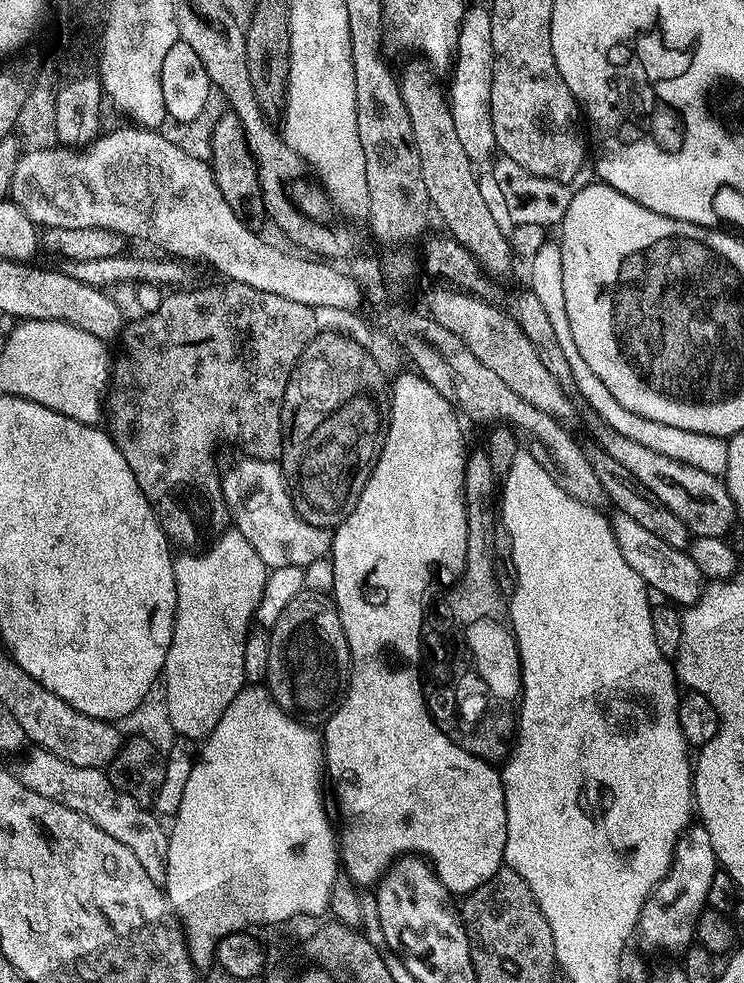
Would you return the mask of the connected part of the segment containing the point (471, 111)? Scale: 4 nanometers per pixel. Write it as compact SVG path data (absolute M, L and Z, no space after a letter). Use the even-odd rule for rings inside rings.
M469 7L460 23L460 37L456 43L452 92L450 103L454 126L458 130L458 139L462 142L466 154L473 165L484 166L497 155L494 126L490 118L490 82L492 81L492 63L494 62L494 46L490 42L490 14L488 8Z

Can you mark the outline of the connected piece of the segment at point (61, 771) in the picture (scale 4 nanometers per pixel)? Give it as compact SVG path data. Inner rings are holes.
M39 746L31 750L33 752L21 762L18 769L20 781L27 788L42 794L42 798L57 800L62 806L70 806L70 810L90 818L90 822L106 830L110 838L118 838L122 846L134 850L134 858L142 862L146 874L150 874L150 878L154 878L156 884L163 885L167 881L168 832L165 825L163 828L159 824L161 821L145 805L134 802L134 798L119 792L101 769L74 766L58 758L58 754L47 752Z

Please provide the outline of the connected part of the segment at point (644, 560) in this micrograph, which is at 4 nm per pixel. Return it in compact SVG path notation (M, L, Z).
M613 511L612 528L610 534L618 542L618 550L622 550L622 558L648 585L653 593L661 592L665 601L676 606L687 606L699 598L704 592L706 581L704 575L698 570L698 566L692 561L691 555L685 549L671 548L662 542L662 538L650 534L634 518L626 518L626 514Z

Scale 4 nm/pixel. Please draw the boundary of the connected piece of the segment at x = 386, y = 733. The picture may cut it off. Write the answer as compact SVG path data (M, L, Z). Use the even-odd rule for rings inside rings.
M410 372L402 373L397 380L393 379L391 381L390 395L392 398L392 414L388 417L388 434L385 438L384 449L378 458L378 462L374 466L374 470L370 474L370 478L366 482L366 486L362 490L362 494L358 498L358 506L354 506L354 510L348 515L348 517L346 517L346 519L334 529L330 553L330 561L332 560L332 589L330 589L330 592L336 601L336 608L340 612L340 621L344 627L346 642L350 646L350 654L352 655L352 675L348 678L348 693L345 694L339 710L334 713L329 720L323 721L322 724L326 776L330 781L330 788L333 788L334 790L334 800L344 800L344 805L338 809L338 812L348 812L348 820L351 820L353 826L352 832L348 832L348 848L346 850L339 850L338 856L342 861L343 869L351 873L354 880L358 882L363 882L363 880L372 880L371 882L376 882L388 871L388 865L391 864L393 860L397 859L398 854L423 854L430 861L432 867L435 868L436 876L448 887L449 892L453 894L467 894L473 892L478 886L482 886L482 882L486 882L493 874L495 874L495 872L500 871L504 864L504 847L506 846L506 802L504 801L504 782L501 773L497 771L493 765L489 764L487 760L479 760L477 756L467 752L464 745L450 742L450 738L446 738L446 734L442 734L440 725L434 719L433 713L432 716L428 713L431 712L430 706L424 700L424 689L422 687L421 640L424 630L424 617L426 615L424 595L428 592L428 583L432 580L432 571L434 571L435 568L445 568L446 571L456 574L463 569L464 563L466 562L466 534L468 531L466 530L466 506L464 505L464 461L466 459L466 451L464 452L464 432L460 429L461 417L458 415L457 409L446 398L442 398L442 394L438 394L438 390L434 390L434 386L430 386L430 382L426 382L422 376L415 374L414 372L413 374Z

